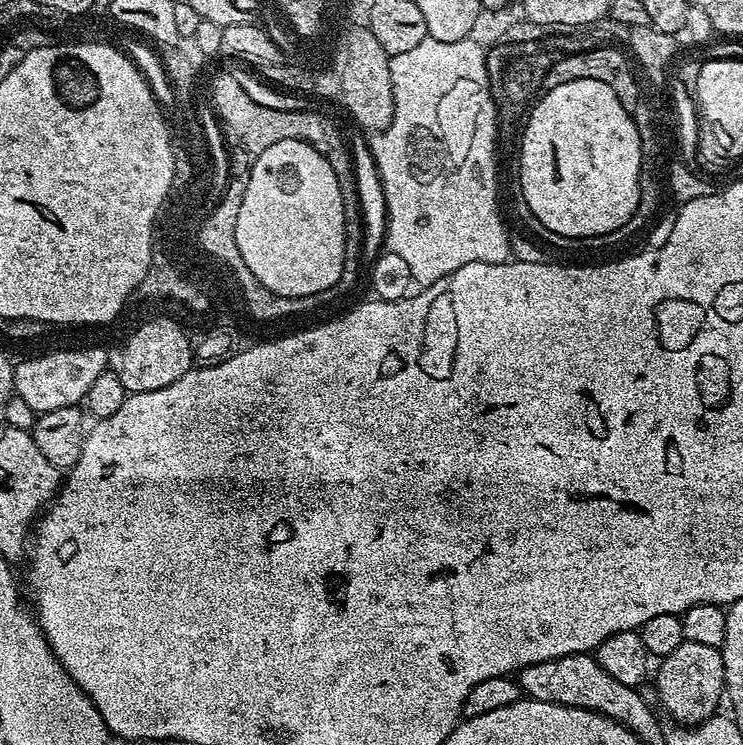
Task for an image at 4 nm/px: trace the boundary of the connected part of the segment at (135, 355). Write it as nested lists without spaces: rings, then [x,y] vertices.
[[[148,320],[145,324],[138,325],[129,334],[128,341],[120,352],[118,371],[125,393],[162,390],[170,386],[170,382],[178,382],[182,374],[194,367],[193,347],[193,341],[188,341],[183,326],[176,320]]]

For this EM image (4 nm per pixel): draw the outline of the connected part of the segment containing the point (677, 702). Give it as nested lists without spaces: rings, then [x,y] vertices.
[[[684,640],[674,654],[663,657],[655,665],[656,696],[660,704],[673,716],[673,721],[695,727],[717,713],[720,700],[724,698],[725,662],[720,649]]]

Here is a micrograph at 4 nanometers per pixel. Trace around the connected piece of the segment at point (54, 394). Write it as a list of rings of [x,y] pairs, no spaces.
[[[60,348],[57,352],[44,352],[17,363],[12,369],[12,387],[33,414],[39,414],[62,406],[79,405],[98,374],[109,368],[108,352],[104,348]]]

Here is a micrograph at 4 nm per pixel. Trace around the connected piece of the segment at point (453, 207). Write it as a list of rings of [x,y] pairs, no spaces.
[[[431,38],[418,42],[411,50],[393,56],[390,59],[390,82],[394,90],[394,114],[390,126],[375,137],[372,144],[372,156],[376,159],[376,172],[380,175],[380,184],[384,187],[384,204],[388,207],[388,244],[387,251],[400,255],[410,266],[410,274],[417,285],[427,286],[454,274],[458,266],[470,262],[490,262],[503,264],[509,259],[509,229],[504,229],[504,220],[500,217],[500,208],[496,205],[496,144],[498,145],[498,125],[496,123],[496,103],[492,100],[488,75],[486,74],[485,45],[473,38],[458,42],[438,42]]]

